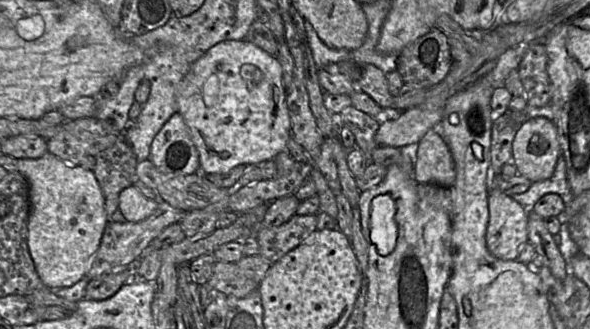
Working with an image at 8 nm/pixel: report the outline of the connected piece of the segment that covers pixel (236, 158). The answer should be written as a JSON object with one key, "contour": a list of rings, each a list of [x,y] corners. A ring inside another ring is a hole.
{"contour":[[[226,40],[195,61],[176,89],[178,112],[198,151],[203,174],[224,174],[238,165],[274,159],[291,138],[291,122],[282,66],[278,59],[247,40]]]}

